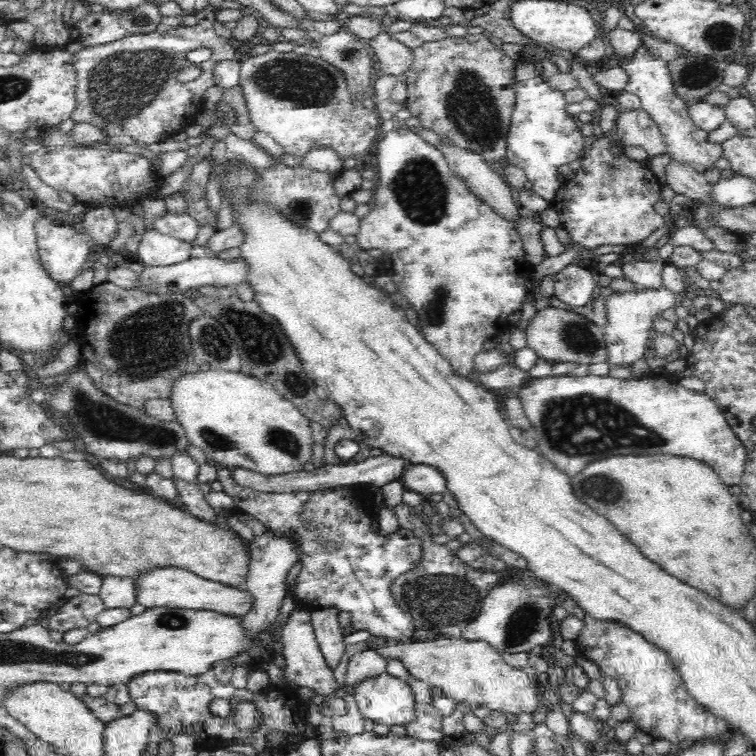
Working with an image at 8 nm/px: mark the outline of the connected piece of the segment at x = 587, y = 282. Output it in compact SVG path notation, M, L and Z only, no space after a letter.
M579 265L566 266L554 276L554 298L570 308L582 308L590 302L596 283L590 270Z

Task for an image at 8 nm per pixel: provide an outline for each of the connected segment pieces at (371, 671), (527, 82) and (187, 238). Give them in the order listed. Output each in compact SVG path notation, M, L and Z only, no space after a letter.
M372 648L350 656L345 674L347 688L356 681L361 681L366 677L375 677L380 673L387 672L386 668L387 658Z
M541 73L536 77L516 81L515 104L510 128L505 134L506 162L521 168L532 182L532 189L551 202L558 192L558 167L581 159L586 151L586 138L577 117L567 111L564 94L550 87Z
M166 211L164 216L156 218L154 222L154 229L158 232L190 245L192 242L196 242L200 227L195 218L188 213L176 214Z

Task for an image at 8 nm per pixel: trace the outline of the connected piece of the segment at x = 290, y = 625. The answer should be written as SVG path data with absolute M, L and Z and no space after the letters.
M297 606L295 610L292 610L290 616L286 616L286 622L280 628L280 638L283 644L283 655L286 659L286 664L280 671L283 684L289 684L289 686L295 684L298 687L307 686L312 688L316 694L336 698L336 692L338 692L340 685L336 683L332 670L326 666L313 631L311 613L307 608L300 609Z

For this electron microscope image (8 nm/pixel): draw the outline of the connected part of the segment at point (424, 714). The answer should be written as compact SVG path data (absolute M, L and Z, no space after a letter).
M417 702L415 719L405 724L406 736L422 742L444 742L444 716L433 703Z

